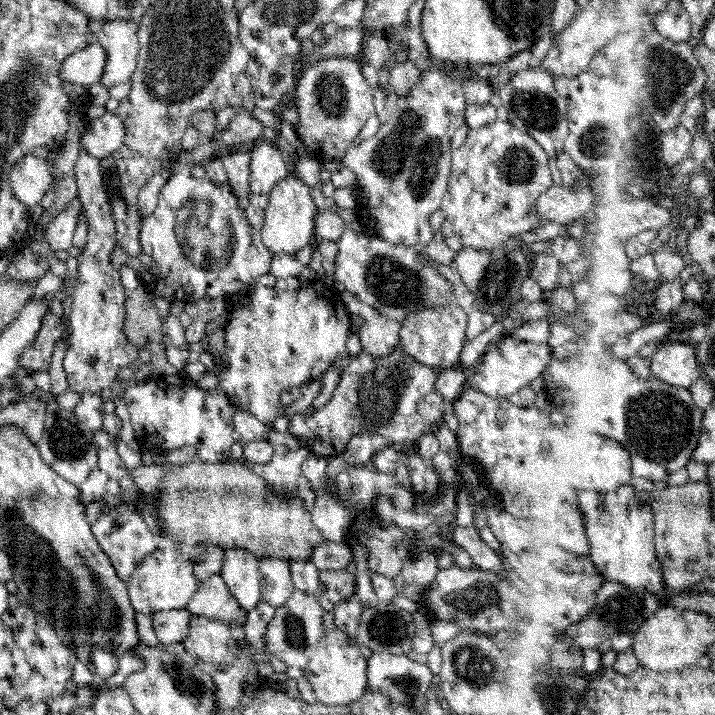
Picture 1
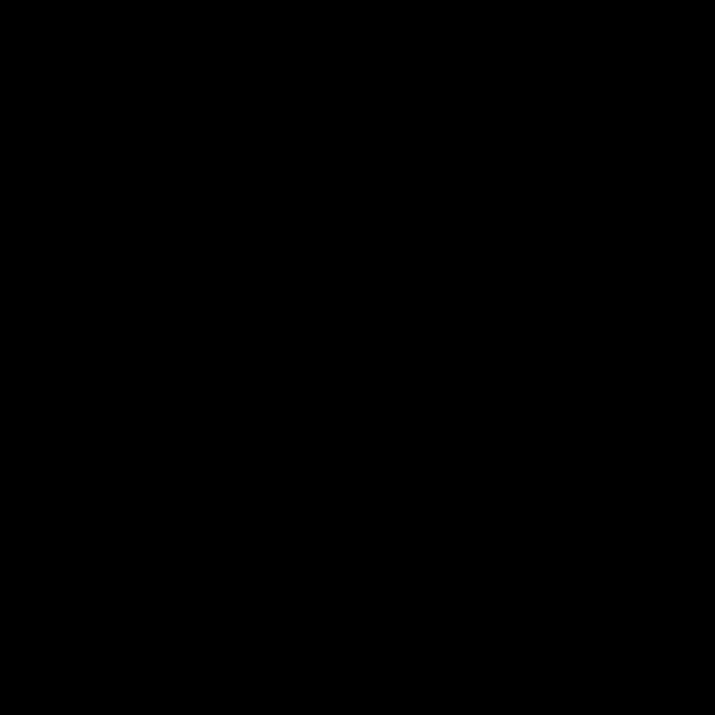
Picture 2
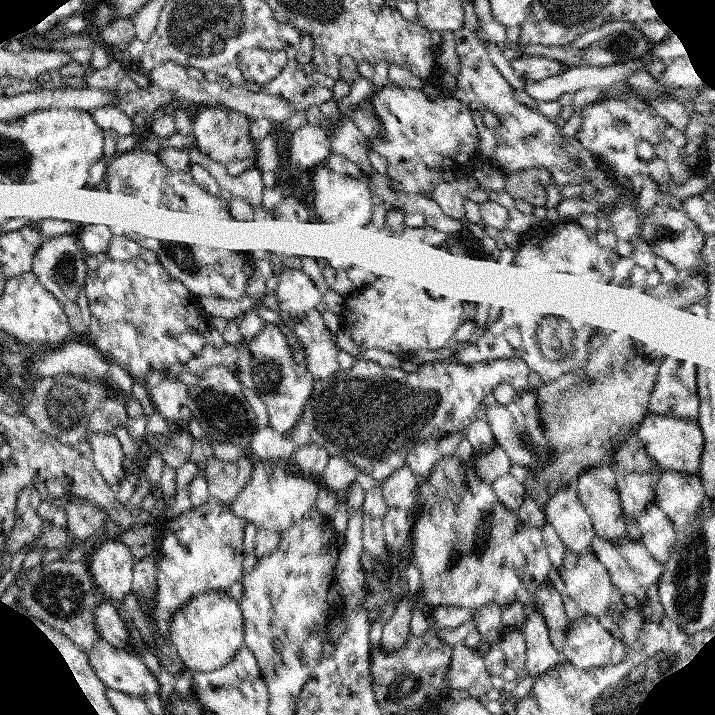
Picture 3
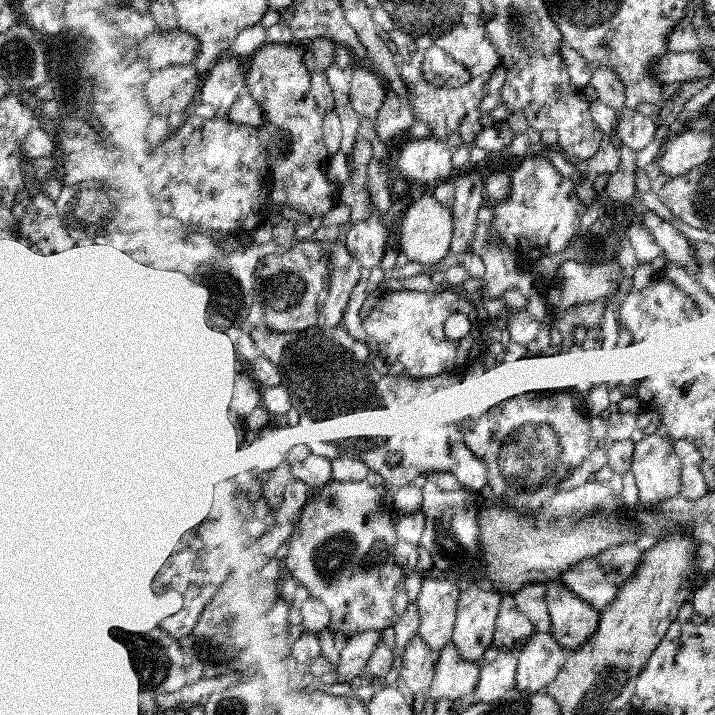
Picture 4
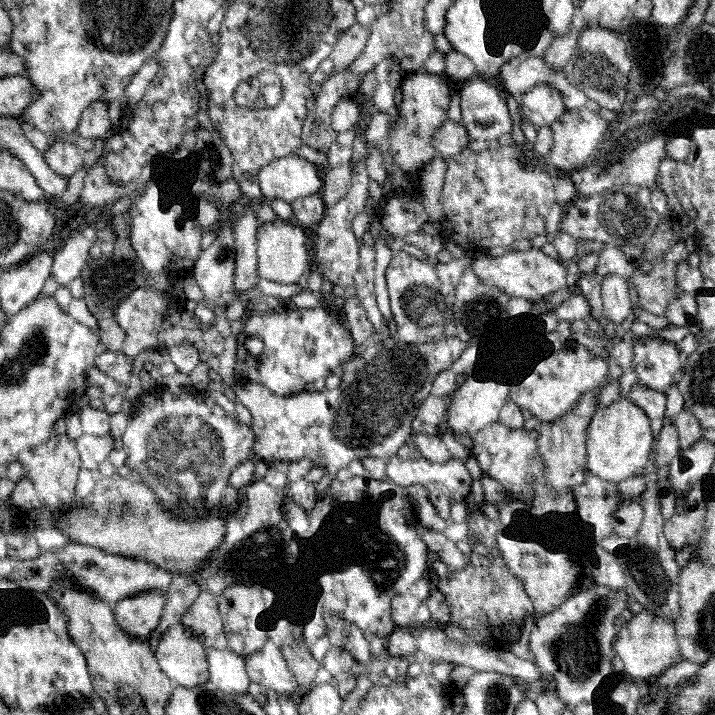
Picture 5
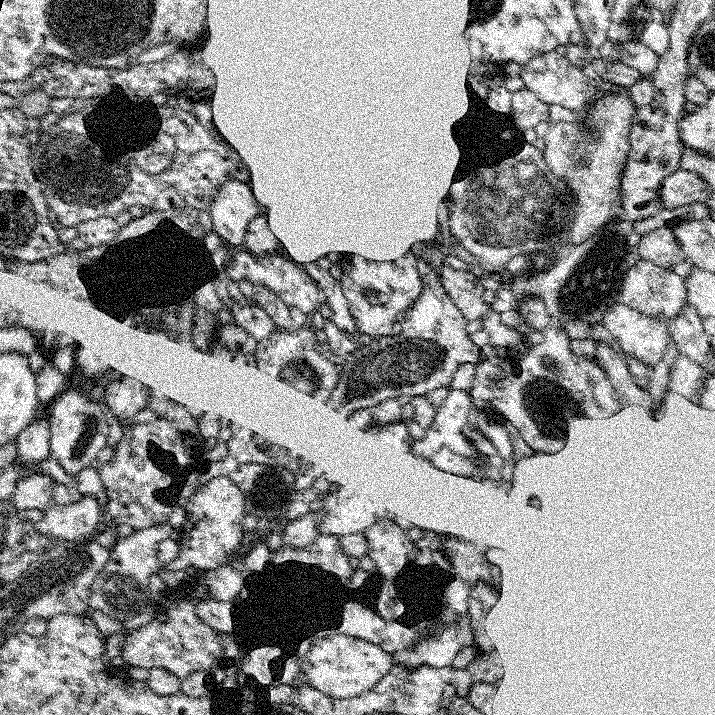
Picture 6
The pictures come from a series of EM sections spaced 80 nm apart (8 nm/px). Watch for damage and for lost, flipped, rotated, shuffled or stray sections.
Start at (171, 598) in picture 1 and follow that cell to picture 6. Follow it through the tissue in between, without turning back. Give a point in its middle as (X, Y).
(685, 186)

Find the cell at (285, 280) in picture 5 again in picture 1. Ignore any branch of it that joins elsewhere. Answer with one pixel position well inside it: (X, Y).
(288, 222)

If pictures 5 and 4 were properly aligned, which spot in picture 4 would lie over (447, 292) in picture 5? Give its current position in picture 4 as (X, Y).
(263, 278)

